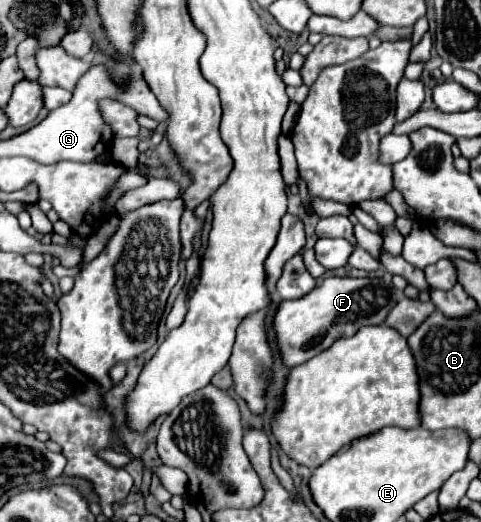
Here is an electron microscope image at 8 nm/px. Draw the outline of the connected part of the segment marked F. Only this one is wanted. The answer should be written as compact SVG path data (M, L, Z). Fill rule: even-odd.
M326 278L304 298L280 302L274 316L274 328L284 364L298 366L314 358L328 350L338 338L354 336L362 324L384 324L396 302L398 290L392 284L384 284L382 278Z

